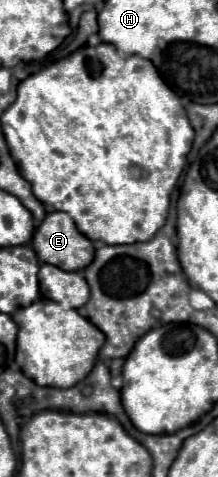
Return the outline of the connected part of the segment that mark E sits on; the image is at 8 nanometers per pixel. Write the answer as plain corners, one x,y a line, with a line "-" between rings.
47,214
33,236
33,250
41,262
59,266
63,270
81,270
93,262
95,248
85,238
69,214

